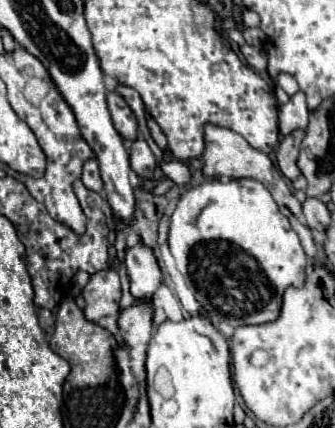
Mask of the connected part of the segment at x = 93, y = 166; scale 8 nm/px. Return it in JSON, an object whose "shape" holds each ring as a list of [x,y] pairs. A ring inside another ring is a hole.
{"shape":[[[88,159],[82,167],[82,183],[96,193],[102,193],[102,179],[100,179],[100,171],[98,171],[98,161],[96,159]]]}

